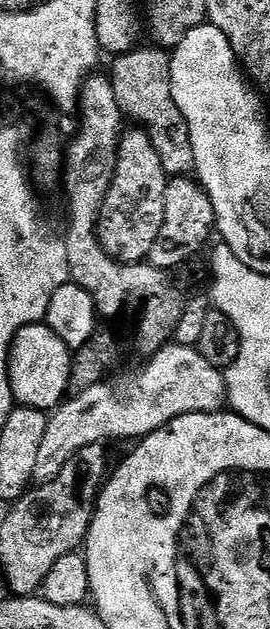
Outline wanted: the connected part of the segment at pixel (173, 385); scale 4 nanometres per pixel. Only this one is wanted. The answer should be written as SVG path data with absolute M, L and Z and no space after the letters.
M168 343L162 350L150 358L151 361L140 373L132 377L123 377L120 381L112 382L106 379L98 385L89 385L78 390L76 397L71 397L59 411L50 416L48 435L45 437L45 453L48 458L55 457L56 466L62 467L71 458L76 457L82 449L100 443L112 443L118 437L135 437L142 439L153 431L165 427L173 419L190 413L207 413L224 408L229 397L227 379L224 370L214 361L207 358L207 354L198 348L178 343Z

